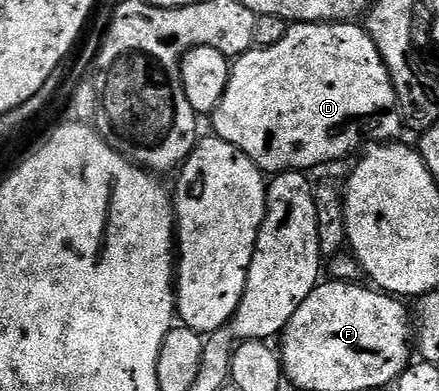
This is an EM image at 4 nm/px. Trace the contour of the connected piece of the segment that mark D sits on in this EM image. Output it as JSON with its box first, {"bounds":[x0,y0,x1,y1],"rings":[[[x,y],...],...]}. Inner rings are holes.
{"bounds":[209,22,396,175],"rings":[[[296,22],[288,25],[285,37],[278,44],[273,44],[273,48],[252,48],[240,54],[234,59],[229,76],[229,84],[225,88],[225,96],[217,104],[215,113],[210,115],[209,122],[215,125],[214,137],[225,140],[233,144],[249,160],[253,160],[259,165],[259,169],[268,175],[283,174],[286,170],[298,170],[300,172],[311,172],[314,166],[323,166],[326,162],[339,162],[342,158],[347,158],[359,146],[359,122],[368,118],[375,122],[378,118],[383,118],[387,113],[396,109],[395,89],[393,80],[385,68],[385,60],[381,60],[381,52],[377,52],[377,44],[367,35],[366,29],[362,25],[350,22]]]}

